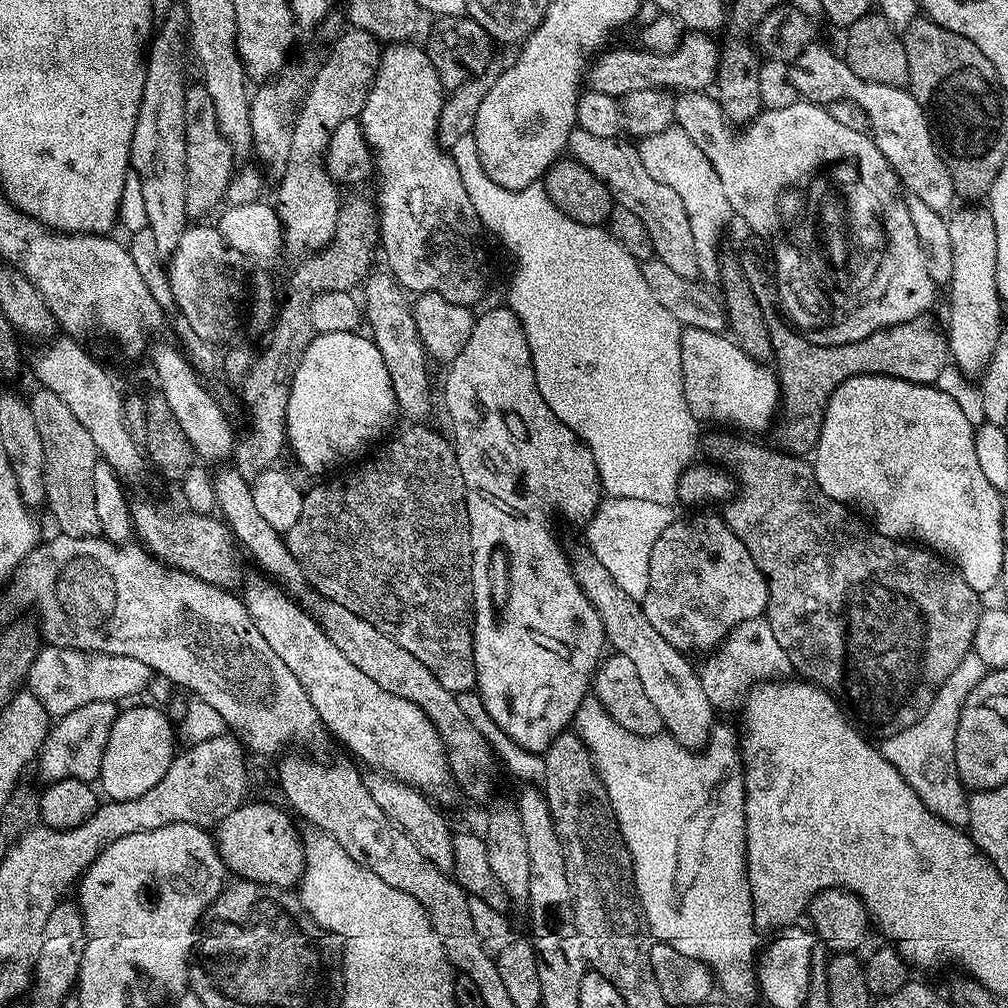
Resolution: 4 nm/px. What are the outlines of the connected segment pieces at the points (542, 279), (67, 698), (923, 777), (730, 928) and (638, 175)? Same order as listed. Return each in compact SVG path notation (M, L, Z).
M540 182L532 184L532 244L512 244L507 251L516 257L516 273L508 288L506 304L522 322L522 330L526 334L526 342L530 346L534 362L534 378L538 382L542 398L546 398L546 406L550 406L550 410L554 410L554 414L558 414L558 418L566 422L570 430L574 430L574 434L588 447L590 454L594 454L594 466L598 466L600 486L608 496L643 498L646 502L675 505L679 479L694 460L692 455L696 452L698 422L690 414L690 406L686 406L686 394L682 386L682 326L670 314L670 310L666 310L666 306L658 306L658 298L650 294L650 286L646 286L646 278L642 278L641 261L635 260L612 237L607 227L595 228L582 222L574 222L574 218L566 218L566 214L562 214L562 210L558 210L554 202L550 202L544 185Z
M48 644L41 647L36 659L34 694L42 702L45 712L59 718L70 714L70 710L78 706L86 706L86 702L123 702L127 696L138 695L153 676L152 668L146 666L146 662L138 662L138 658L122 658L114 654Z
M970 654L962 658L962 662L958 662L958 670L954 670L954 674L950 674L950 678L942 682L938 694L934 694L930 710L926 710L926 714L922 714L922 718L918 718L914 726L906 726L906 730L887 737L882 744L885 758L895 766L898 774L902 774L902 778L906 778L906 782L920 795L926 807L953 826L967 825L969 797L958 778L954 762L954 738L962 706L966 706L970 690L974 690L974 686L978 686L978 682L982 682L989 671L978 655Z
M585 698L582 706L576 711L574 728L580 731L580 740L588 747L591 763L595 765L600 780L605 784L606 790L611 793L610 801L613 803L613 812L617 824L621 828L622 837L629 847L634 858L634 874L636 875L637 894L640 896L642 910L645 911L646 922L653 941L674 946L674 950L686 954L686 958L698 958L711 970L715 983L724 987L724 992L732 1000L752 1000L758 996L758 956L752 947L758 939L754 926L752 913L752 895L748 881L748 863L746 862L746 818L744 817L744 762L740 759L737 729L730 725L719 725L720 740L713 739L701 751L686 749L673 740L668 734L661 734L655 738L639 736L623 728L612 715L604 709L602 702L595 698Z
M577 126L572 129L567 151L570 153L571 159L577 160L582 166L586 166L586 170L590 170L590 174L594 174L598 178L602 178L602 182L606 182L613 201L619 207L634 210L634 214L638 214L638 218L642 218L642 222L646 226L646 234L650 234L655 259L666 262L666 266L670 266L670 270L674 270L674 274L687 280L696 280L700 276L700 267L698 266L698 254L694 251L694 234L690 231L690 218L686 218L686 206L682 206L682 198L678 198L678 194L674 194L674 190L670 190L670 186L656 181L647 172L646 166L642 166L639 147L635 143L627 144L627 142L632 143L620 136L598 138L594 134L586 134L586 130Z

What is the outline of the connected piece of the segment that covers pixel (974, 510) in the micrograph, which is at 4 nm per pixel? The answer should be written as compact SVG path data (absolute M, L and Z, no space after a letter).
M855 376L842 382L842 386L838 386L834 390L828 403L826 418L822 422L822 434L814 449L816 481L825 494L834 498L839 504L846 504L855 510L883 536L905 542L919 541L921 545L927 546L931 551L951 561L974 591L987 594L992 587L995 589L999 585L1002 558L1006 555L1006 548L1004 548L1004 504L1000 501L1001 489L990 486L986 474L982 474L982 465L978 462L977 451L974 450L975 437L974 427L962 414L961 407L954 402L954 398L950 398L950 395L943 393L939 388L931 384L906 382L893 376Z

